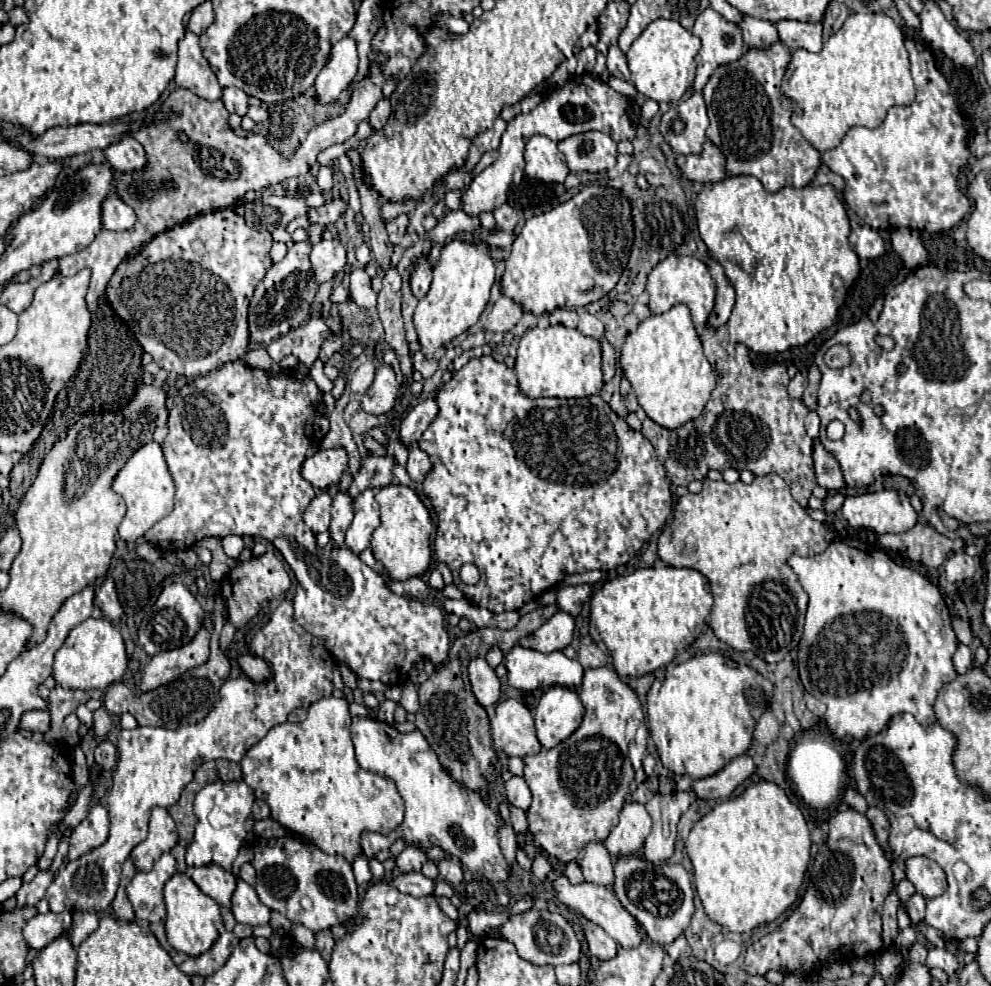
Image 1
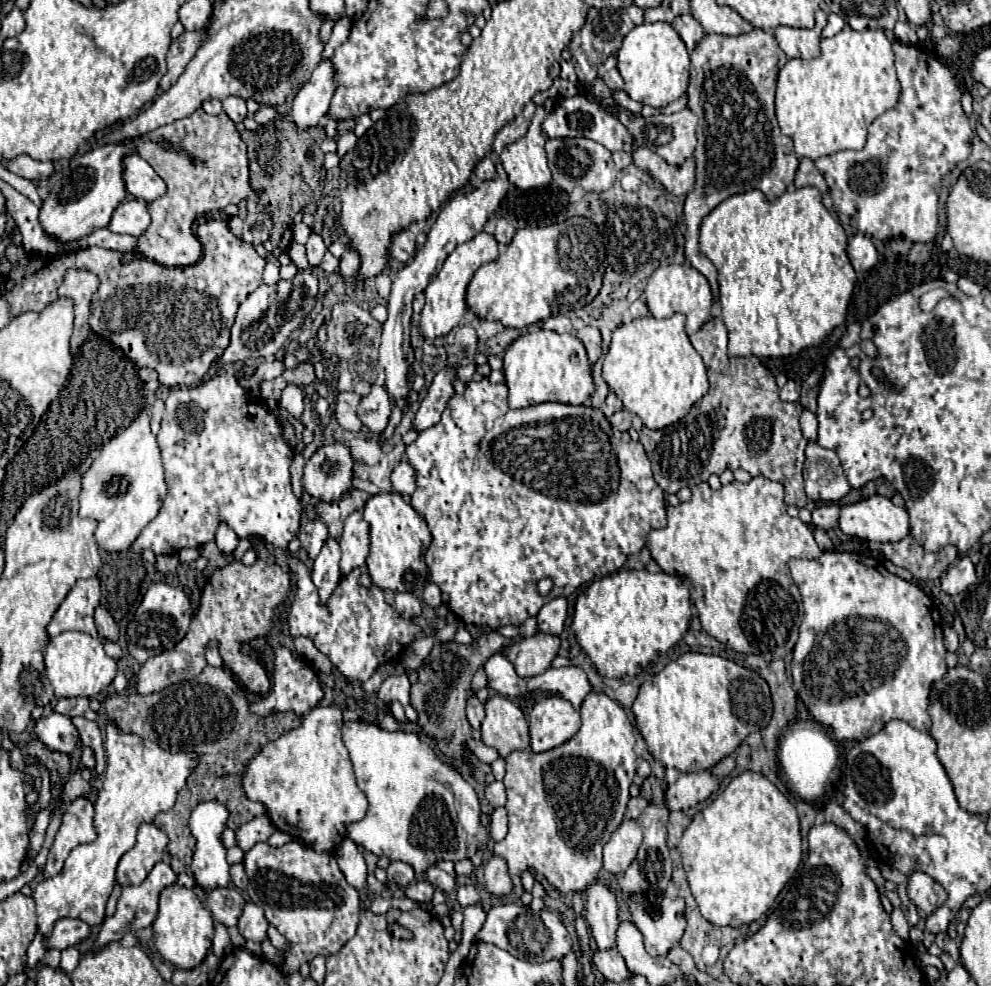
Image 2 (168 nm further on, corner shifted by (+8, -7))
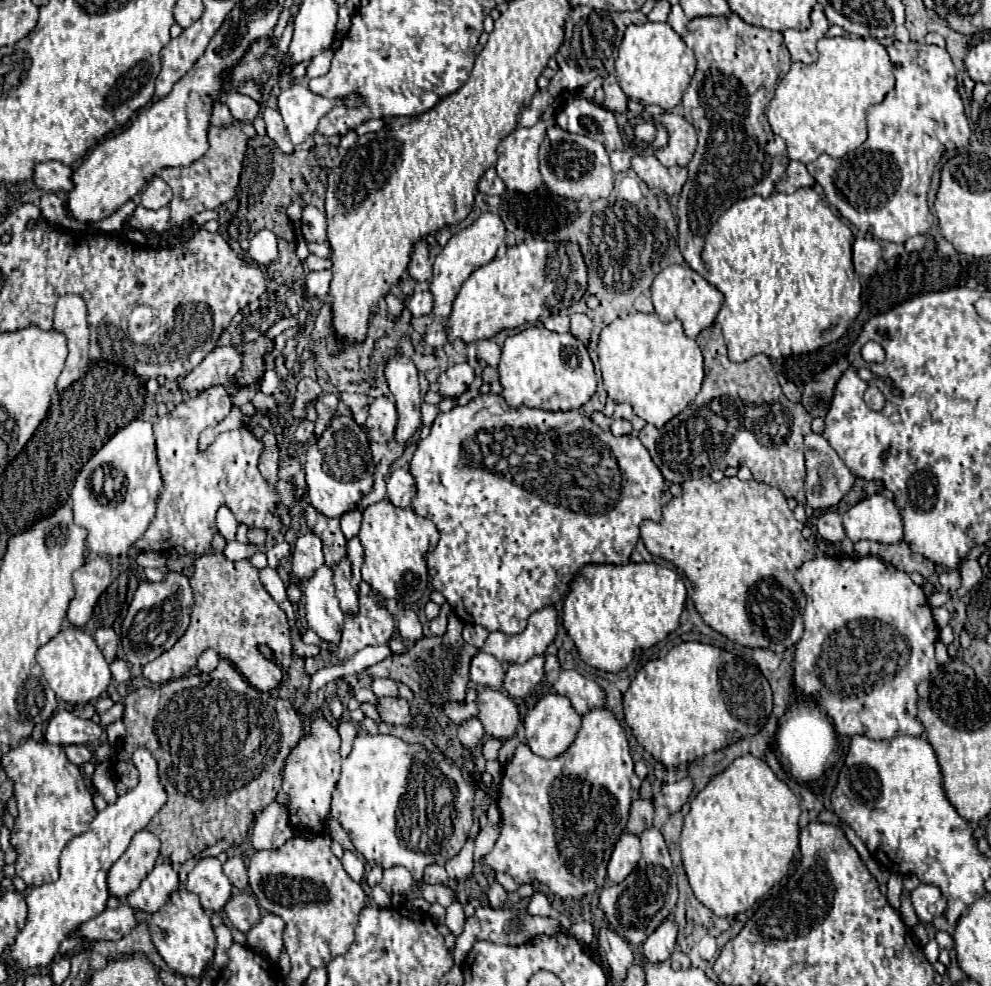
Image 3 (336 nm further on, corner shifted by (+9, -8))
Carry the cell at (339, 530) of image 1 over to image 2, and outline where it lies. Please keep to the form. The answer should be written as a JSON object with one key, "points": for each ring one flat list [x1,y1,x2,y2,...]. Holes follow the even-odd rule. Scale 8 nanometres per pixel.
{"points":[[327,539,327,543,321,549,321,555,313,561,311,579,313,579,313,583,315,583,317,591,319,591,321,605,327,603,327,599,331,597,331,593,335,591,335,587,341,581,339,557,341,557,339,541,337,539]]}

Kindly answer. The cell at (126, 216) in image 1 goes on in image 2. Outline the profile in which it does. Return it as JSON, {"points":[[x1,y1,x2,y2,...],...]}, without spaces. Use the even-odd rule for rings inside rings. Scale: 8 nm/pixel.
{"points":[[129,199,115,209,113,219,109,223,109,231,139,237,141,233,147,231,147,225,151,225,151,213,147,209,147,203]]}

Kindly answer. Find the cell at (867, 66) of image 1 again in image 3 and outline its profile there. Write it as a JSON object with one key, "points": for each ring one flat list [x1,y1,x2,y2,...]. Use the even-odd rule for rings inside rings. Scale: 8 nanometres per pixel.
{"points":[[838,36,838,38,822,38,818,42,818,60,814,64,794,62,788,74,780,80,776,88,776,96,768,106,768,122,772,132,782,136,788,144,788,158,798,162,814,162,820,154,828,154,832,158,842,158,848,152,856,150,866,140,866,112,870,106,880,104,884,96,894,88,892,62,886,48,874,38,854,38,854,36]]}

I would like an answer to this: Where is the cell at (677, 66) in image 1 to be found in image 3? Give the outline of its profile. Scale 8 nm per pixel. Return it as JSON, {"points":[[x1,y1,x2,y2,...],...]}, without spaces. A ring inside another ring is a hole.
{"points":[[646,22,628,26,618,48,616,76,624,94,642,104,656,104,664,110,680,104,690,78,694,76,696,58,684,40,672,30,668,22]]}

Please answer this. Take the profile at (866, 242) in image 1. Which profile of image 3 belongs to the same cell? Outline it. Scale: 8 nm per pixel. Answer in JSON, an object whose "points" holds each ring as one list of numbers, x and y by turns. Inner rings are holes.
{"points":[[856,238,852,248,852,260,858,276,872,276,876,272,882,250,872,238]]}

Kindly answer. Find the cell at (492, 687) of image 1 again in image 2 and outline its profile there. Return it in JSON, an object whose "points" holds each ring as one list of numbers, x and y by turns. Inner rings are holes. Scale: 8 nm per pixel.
{"points":[[473,695,473,697,469,697,469,701,467,701,467,719,469,719,471,727,473,727,473,729,479,729,479,727,481,727,483,717,485,717,483,703,481,703,475,695]]}

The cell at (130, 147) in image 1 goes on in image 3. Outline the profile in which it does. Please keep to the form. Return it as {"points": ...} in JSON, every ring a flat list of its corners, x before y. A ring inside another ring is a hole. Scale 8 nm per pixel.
{"points":[[154,174,148,182,146,182,146,188,142,192,142,206,144,208,150,208,150,210,158,210,162,206,168,206,172,200,172,190,170,186,158,176]]}

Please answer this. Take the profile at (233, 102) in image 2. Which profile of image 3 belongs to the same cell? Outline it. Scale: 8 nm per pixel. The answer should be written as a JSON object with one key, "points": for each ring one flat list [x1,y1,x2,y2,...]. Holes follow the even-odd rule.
{"points":[[238,92,226,94,224,104,230,108,232,116,238,122,252,122,258,116,258,110,260,110,260,106,250,96,244,96,244,94,238,94]]}

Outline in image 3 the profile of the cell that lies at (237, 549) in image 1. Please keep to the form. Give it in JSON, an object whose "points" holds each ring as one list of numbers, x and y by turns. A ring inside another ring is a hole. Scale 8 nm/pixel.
{"points":[[222,506,216,514,216,528,218,532,224,536,226,542,232,542,236,538,236,520,234,520,234,514,230,514,230,510,226,506]]}

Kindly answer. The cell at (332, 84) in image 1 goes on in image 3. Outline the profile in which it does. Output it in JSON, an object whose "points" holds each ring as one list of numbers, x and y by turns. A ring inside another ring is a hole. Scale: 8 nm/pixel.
{"points":[[292,84,278,96,278,110,294,144,302,144,312,136,318,128,318,120,328,114,332,106,332,100,314,94,304,84]]}

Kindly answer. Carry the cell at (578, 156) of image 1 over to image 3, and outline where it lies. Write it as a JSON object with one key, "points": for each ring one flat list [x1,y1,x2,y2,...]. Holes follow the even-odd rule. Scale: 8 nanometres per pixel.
{"points":[[550,126,546,132,546,138,540,146,540,172,546,186,554,194,572,200,578,200,580,196,590,200,608,198,614,188,614,170,604,146,588,136,570,134,560,126]]}

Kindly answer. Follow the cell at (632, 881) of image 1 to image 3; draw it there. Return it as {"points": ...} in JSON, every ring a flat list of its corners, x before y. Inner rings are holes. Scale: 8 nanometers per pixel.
{"points":[[670,916,662,920,662,924,644,940,642,954,650,962,662,962,668,960,670,954,676,950,676,938,678,938,678,924]]}

